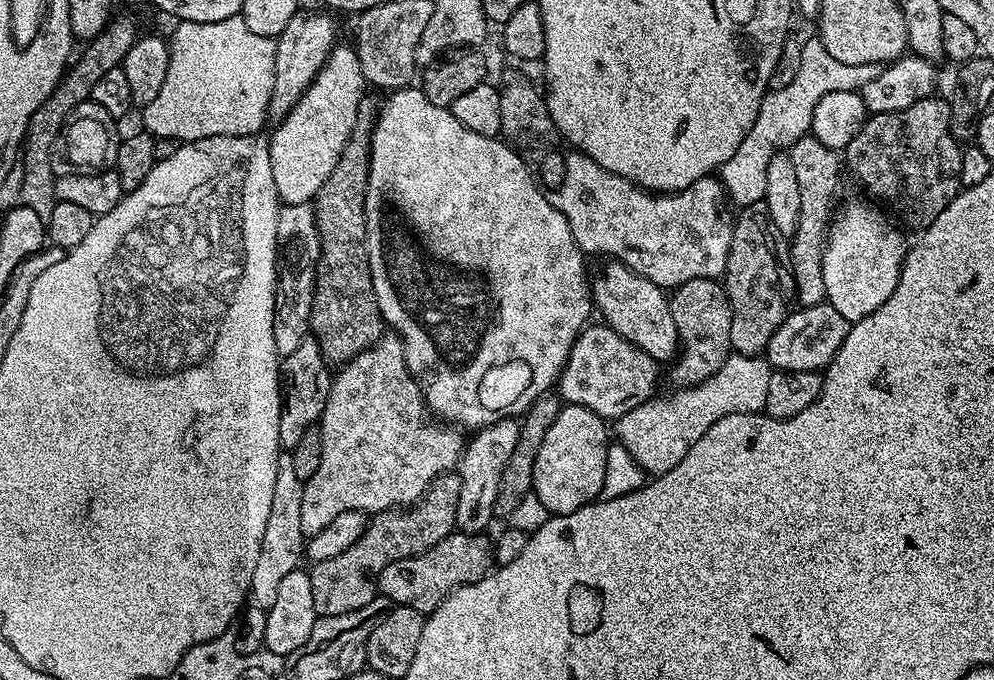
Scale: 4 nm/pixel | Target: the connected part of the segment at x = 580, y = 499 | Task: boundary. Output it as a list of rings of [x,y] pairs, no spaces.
[[[565,403],[560,409],[558,418],[554,418],[554,426],[546,430],[546,438],[542,438],[538,458],[532,467],[532,491],[540,499],[542,506],[546,506],[549,514],[554,516],[570,514],[582,506],[591,504],[601,495],[610,443],[610,428],[604,424],[607,424],[605,417],[594,414],[581,404]]]

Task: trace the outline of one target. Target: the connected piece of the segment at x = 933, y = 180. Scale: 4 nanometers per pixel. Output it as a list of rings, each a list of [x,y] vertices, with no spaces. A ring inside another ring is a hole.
[[[933,94],[922,98],[918,102],[914,102],[914,106],[906,106],[906,110],[898,110],[897,112],[874,112],[868,117],[868,121],[862,126],[862,130],[858,130],[858,134],[854,134],[854,138],[848,144],[848,147],[843,149],[842,156],[846,161],[846,168],[852,171],[852,176],[873,196],[873,201],[879,202],[881,205],[889,204],[910,227],[915,230],[923,229],[934,218],[938,218],[938,214],[942,214],[942,210],[946,210],[948,203],[962,190],[960,183],[960,171],[962,170],[962,144],[961,141],[952,137],[950,131],[950,106],[948,100],[942,98],[939,100],[939,95]]]

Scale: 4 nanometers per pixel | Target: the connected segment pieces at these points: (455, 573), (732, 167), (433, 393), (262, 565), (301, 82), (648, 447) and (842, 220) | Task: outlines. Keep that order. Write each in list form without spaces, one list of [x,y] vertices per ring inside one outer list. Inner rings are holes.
[[[453,530],[449,536],[442,538],[442,542],[438,542],[438,546],[434,546],[417,556],[398,558],[398,562],[390,562],[390,566],[386,566],[386,570],[382,570],[380,575],[378,581],[379,595],[391,600],[393,605],[413,607],[422,614],[433,612],[455,588],[478,582],[483,576],[487,576],[489,572],[493,571],[494,544],[491,539],[487,540],[486,537],[487,535],[484,534]]]
[[[812,36],[797,51],[797,63],[794,78],[788,85],[779,89],[766,92],[762,102],[759,104],[758,116],[754,120],[754,126],[747,132],[746,138],[742,140],[742,145],[738,146],[734,154],[722,164],[719,169],[721,185],[727,192],[729,199],[737,203],[739,207],[753,204],[756,201],[763,200],[766,192],[766,170],[773,157],[782,149],[791,147],[791,144],[798,138],[807,135],[812,128],[814,109],[818,106],[818,101],[823,95],[833,93],[837,90],[857,91],[868,82],[876,81],[879,74],[886,67],[882,63],[868,62],[857,66],[849,66],[842,63],[838,58],[831,57],[826,51],[826,46],[821,42],[818,36]]]
[[[407,86],[395,89],[391,93],[392,96],[384,104],[384,109],[379,109],[378,115],[375,117],[372,126],[372,151],[370,152],[370,162],[368,163],[368,185],[366,186],[366,230],[368,231],[368,257],[370,258],[370,274],[374,282],[374,294],[378,298],[378,310],[382,314],[385,325],[395,335],[399,336],[404,344],[404,357],[406,358],[406,366],[412,375],[422,378],[422,387],[424,390],[424,400],[428,403],[429,409],[439,419],[453,425],[459,426],[461,429],[479,430],[490,426],[499,420],[507,420],[509,418],[519,417],[527,412],[528,408],[539,396],[545,395],[549,391],[548,388],[557,383],[560,378],[560,371],[564,369],[564,364],[568,361],[574,342],[579,338],[581,332],[584,331],[589,323],[590,317],[593,315],[594,305],[592,302],[592,285],[590,283],[590,272],[588,276],[588,268],[584,265],[586,260],[585,253],[581,252],[580,247],[574,242],[574,234],[570,234],[570,226],[564,217],[551,202],[544,197],[543,187],[538,183],[537,177],[534,175],[533,169],[515,152],[512,148],[507,148],[503,144],[503,139],[495,136],[483,136],[482,134],[474,134],[474,130],[466,130],[466,126],[462,126],[462,122],[458,122],[458,118],[454,118],[454,114],[448,108],[442,106],[434,106],[434,102],[430,102],[430,98],[426,98],[426,94],[419,87]]]
[[[281,451],[278,458],[278,479],[274,482],[274,498],[270,514],[266,518],[266,531],[262,533],[262,550],[258,550],[258,562],[254,566],[254,578],[250,589],[251,603],[267,610],[277,600],[278,586],[282,578],[299,569],[306,556],[306,537],[302,530],[302,490],[304,481],[294,471],[291,451]]]
[[[299,12],[286,24],[286,29],[276,40],[274,90],[271,91],[270,102],[267,104],[269,125],[275,126],[284,121],[318,70],[324,67],[337,42],[336,24],[326,14]]]
[[[730,354],[722,367],[701,384],[673,391],[673,396],[664,396],[661,400],[650,399],[615,417],[615,439],[630,452],[631,458],[649,477],[666,474],[666,470],[674,470],[674,466],[686,458],[690,446],[694,446],[694,442],[698,442],[698,438],[702,438],[718,418],[747,412],[763,413],[773,371],[763,355]]]
[[[852,200],[844,209],[841,207],[833,215],[824,241],[822,278],[826,281],[826,302],[849,322],[874,314],[894,294],[906,255],[903,234],[879,212],[879,207],[868,204]]]

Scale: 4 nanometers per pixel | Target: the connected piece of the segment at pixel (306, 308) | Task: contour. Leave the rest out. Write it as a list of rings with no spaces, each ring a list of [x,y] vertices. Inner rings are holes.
[[[284,204],[278,214],[276,231],[276,309],[274,310],[274,346],[276,355],[283,358],[294,350],[310,332],[312,296],[316,293],[316,263],[320,257],[320,235],[315,211],[307,204]]]

